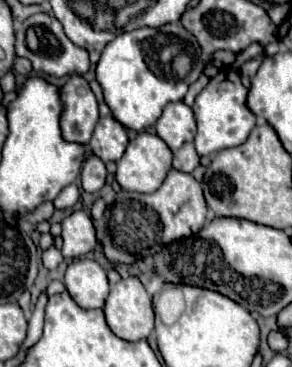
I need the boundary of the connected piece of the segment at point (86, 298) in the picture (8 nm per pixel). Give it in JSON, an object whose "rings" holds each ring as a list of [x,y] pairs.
{"rings":[[[76,259],[66,269],[66,289],[84,309],[100,309],[108,297],[106,271],[94,259]]]}

